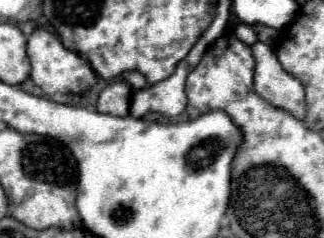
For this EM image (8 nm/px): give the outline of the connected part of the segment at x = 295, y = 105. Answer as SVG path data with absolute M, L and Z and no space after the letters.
M265 43L251 45L253 59L255 59L255 75L253 87L257 95L269 101L275 107L281 107L295 115L297 119L305 117L305 91L301 83L283 71L281 63L277 61L275 51Z

